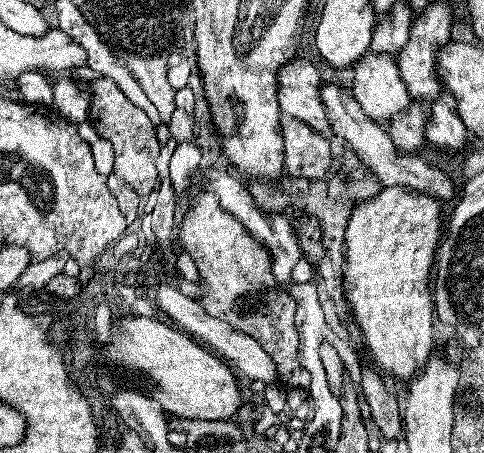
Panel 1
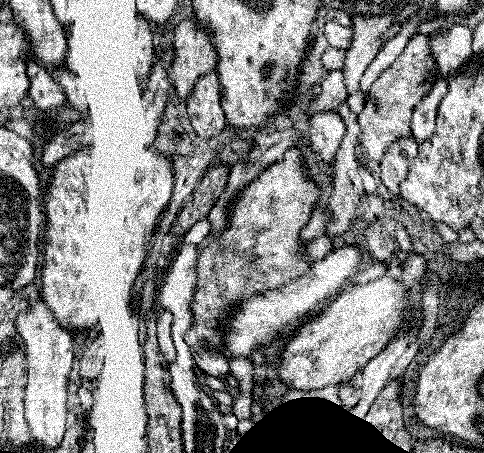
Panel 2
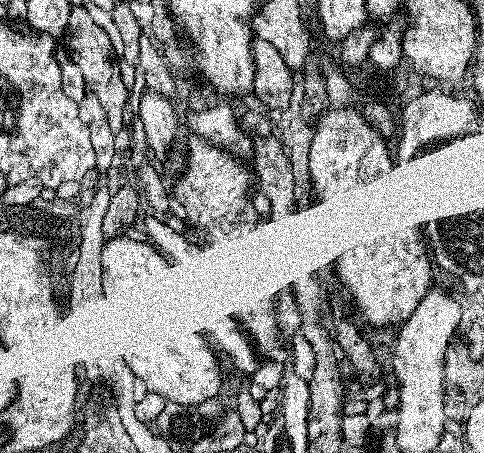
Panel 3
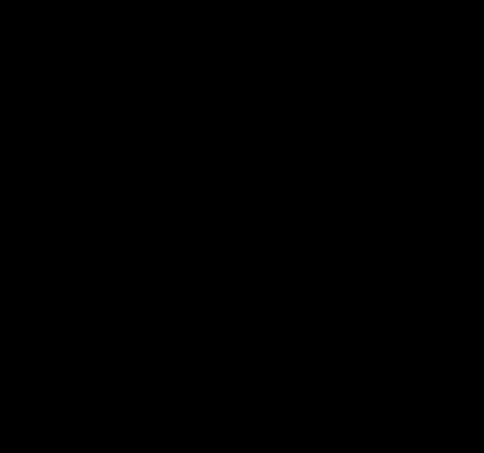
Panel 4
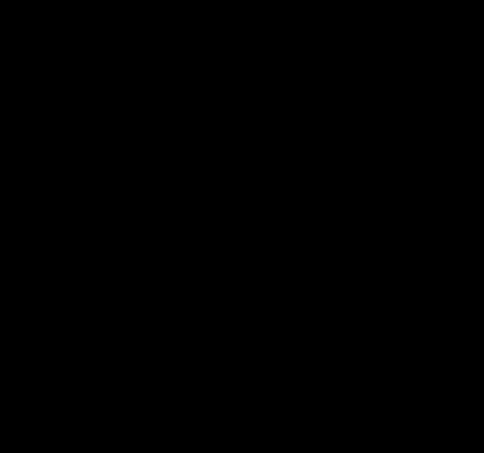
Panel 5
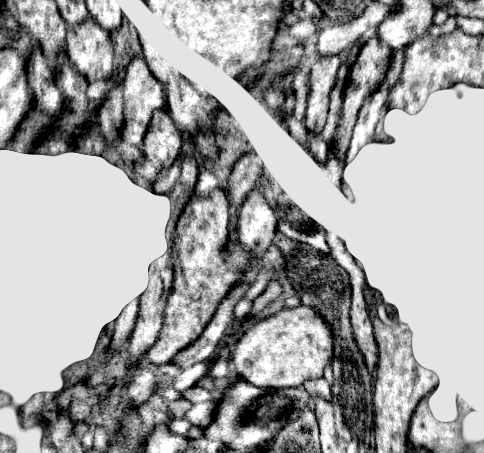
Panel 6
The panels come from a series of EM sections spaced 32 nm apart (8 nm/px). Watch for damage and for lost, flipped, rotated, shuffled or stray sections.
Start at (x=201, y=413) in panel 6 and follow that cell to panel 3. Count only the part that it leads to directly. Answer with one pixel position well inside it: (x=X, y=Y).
(x=249, y=411)

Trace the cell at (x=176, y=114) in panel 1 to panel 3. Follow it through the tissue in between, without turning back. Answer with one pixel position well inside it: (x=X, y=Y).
(x=156, y=73)

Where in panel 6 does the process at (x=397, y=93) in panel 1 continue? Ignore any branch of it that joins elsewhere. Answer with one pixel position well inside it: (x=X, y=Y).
(x=90, y=51)

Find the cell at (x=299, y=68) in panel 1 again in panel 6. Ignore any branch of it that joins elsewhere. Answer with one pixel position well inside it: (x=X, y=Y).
(x=142, y=91)

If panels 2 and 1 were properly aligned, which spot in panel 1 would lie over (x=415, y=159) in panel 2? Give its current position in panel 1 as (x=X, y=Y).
(x=111, y=190)

